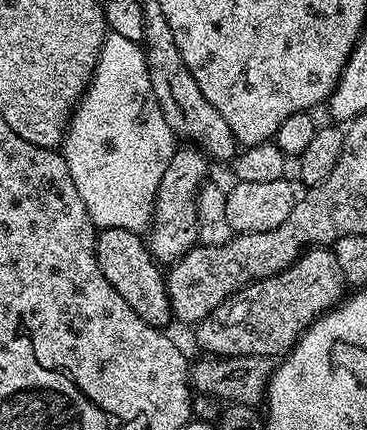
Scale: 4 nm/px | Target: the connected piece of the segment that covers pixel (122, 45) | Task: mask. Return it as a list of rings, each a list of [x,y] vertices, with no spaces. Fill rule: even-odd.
[[[106,34],[93,79],[73,108],[73,118],[69,121],[63,144],[71,181],[75,181],[75,189],[79,189],[79,197],[83,197],[83,205],[87,205],[94,227],[148,232],[153,221],[159,181],[163,181],[163,172],[167,170],[174,150],[173,130],[171,125],[167,125],[167,117],[163,117],[163,109],[159,109],[159,101],[155,101],[155,93],[151,89],[144,46],[127,41],[127,37]]]

